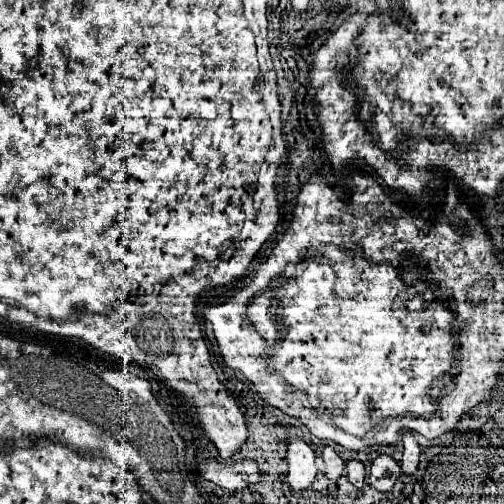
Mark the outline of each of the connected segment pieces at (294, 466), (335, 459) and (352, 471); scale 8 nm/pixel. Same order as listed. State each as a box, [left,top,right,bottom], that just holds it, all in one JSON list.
[[288,440,318,492],[322,446,344,482],[346,460,366,488]]

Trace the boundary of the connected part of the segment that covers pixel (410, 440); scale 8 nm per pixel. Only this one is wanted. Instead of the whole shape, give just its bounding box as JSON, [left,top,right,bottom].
[402,432,420,474]

